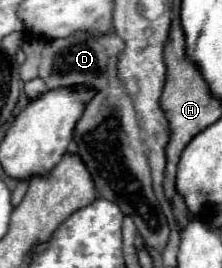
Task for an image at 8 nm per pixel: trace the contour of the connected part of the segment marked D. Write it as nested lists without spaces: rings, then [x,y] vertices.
[[[114,28],[104,36],[94,36],[90,32],[74,32],[66,38],[50,40],[42,50],[40,78],[46,82],[50,90],[56,86],[72,86],[72,84],[88,84],[98,90],[96,98],[92,98],[92,102],[86,106],[74,130],[78,154],[84,158],[96,182],[100,198],[116,202],[120,210],[134,220],[138,232],[144,238],[144,244],[148,248],[162,252],[170,238],[170,226],[152,188],[150,166],[140,144],[134,104],[120,90],[116,70],[120,46],[124,46],[124,42],[120,40]]]

